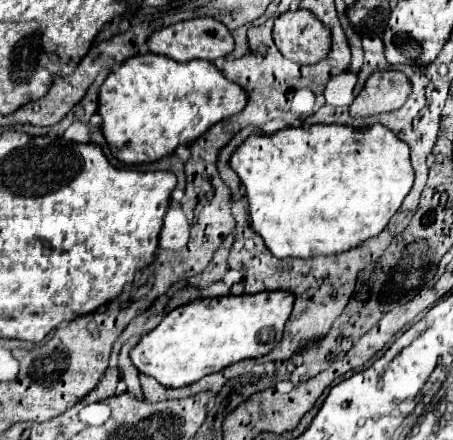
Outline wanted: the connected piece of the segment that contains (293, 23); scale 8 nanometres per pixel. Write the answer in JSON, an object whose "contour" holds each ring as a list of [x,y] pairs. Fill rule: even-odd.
{"contour":[[[288,10],[274,22],[274,42],[278,50],[296,64],[316,64],[330,52],[328,28],[308,10]]]}

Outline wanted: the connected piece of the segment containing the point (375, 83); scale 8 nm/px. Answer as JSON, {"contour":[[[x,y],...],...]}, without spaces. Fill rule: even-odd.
{"contour":[[[396,70],[374,72],[366,80],[362,92],[352,102],[350,114],[352,118],[362,118],[362,116],[374,116],[398,110],[408,100],[410,90],[412,86],[404,72]]]}

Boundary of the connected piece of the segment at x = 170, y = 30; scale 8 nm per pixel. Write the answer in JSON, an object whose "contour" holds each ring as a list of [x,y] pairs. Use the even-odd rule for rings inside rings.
{"contour":[[[210,16],[192,18],[192,20],[184,20],[184,22],[176,22],[172,26],[160,28],[150,34],[146,44],[148,44],[150,52],[168,56],[176,62],[190,62],[190,60],[214,62],[218,58],[228,56],[234,50],[234,40],[232,40],[230,30],[222,22],[218,22],[216,18],[210,18]]]}

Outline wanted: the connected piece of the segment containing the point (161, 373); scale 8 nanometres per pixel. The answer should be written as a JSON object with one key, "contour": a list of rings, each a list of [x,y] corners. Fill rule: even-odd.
{"contour":[[[286,290],[198,298],[168,312],[154,330],[140,338],[130,358],[142,374],[156,378],[162,386],[182,388],[240,360],[266,356],[280,344],[292,306],[294,294]]]}

